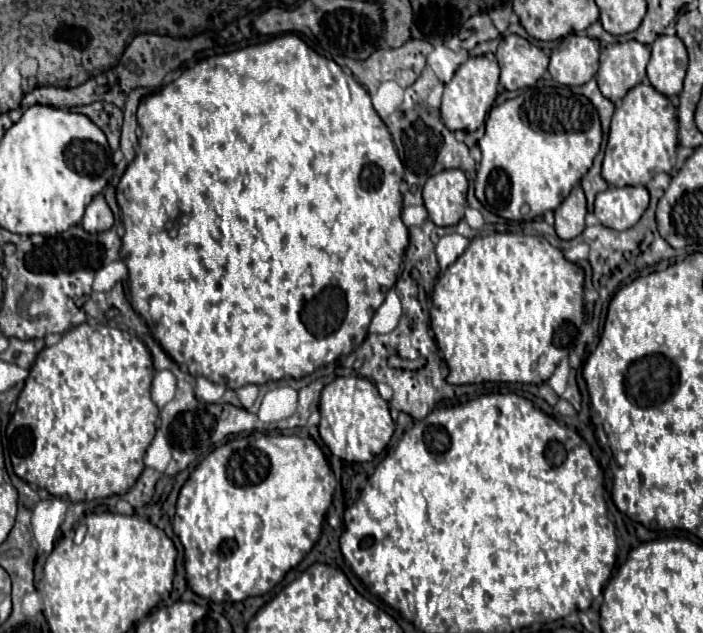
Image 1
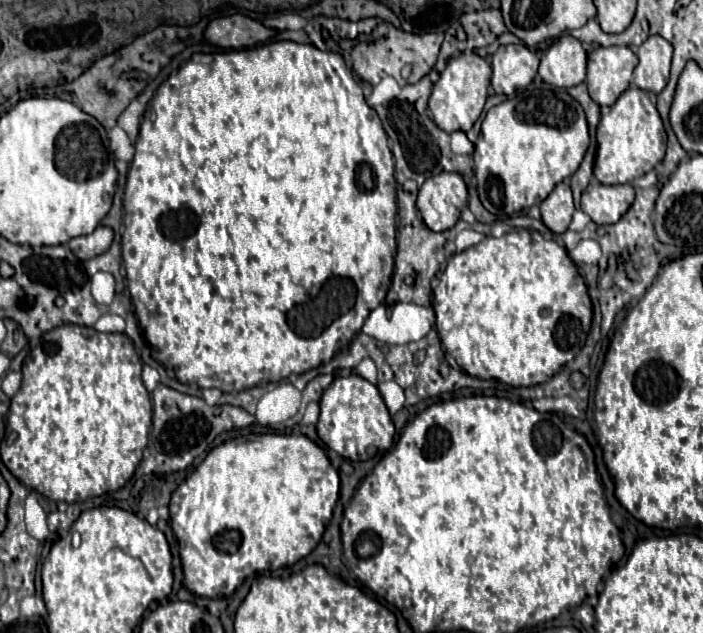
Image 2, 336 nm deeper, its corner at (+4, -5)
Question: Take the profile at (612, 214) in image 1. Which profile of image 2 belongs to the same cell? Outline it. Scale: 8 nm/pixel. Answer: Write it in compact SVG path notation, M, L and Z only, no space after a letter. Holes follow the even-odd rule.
M592 179L582 193L580 207L596 225L608 225L616 223L630 209L632 201L632 185L602 185L600 181Z

